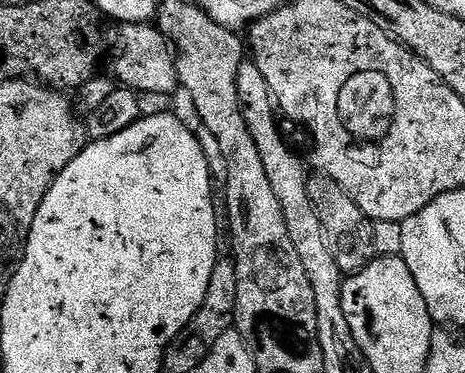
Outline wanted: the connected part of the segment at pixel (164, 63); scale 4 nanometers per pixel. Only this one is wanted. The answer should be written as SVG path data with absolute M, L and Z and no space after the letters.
M119 23L111 28L107 33L111 57L113 53L113 68L111 69L115 79L124 88L129 88L138 94L160 92L173 95L178 92L180 81L176 54L157 26L149 23Z

